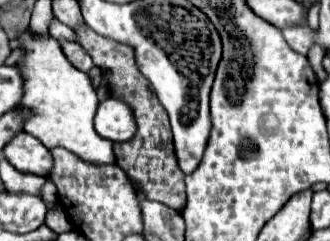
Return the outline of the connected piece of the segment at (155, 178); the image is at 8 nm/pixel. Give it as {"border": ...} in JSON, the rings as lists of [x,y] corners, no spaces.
{"border":[[[81,26],[75,32],[79,36],[77,42],[89,52],[89,56],[93,58],[97,68],[111,72],[111,76],[109,76],[111,92],[121,96],[123,100],[127,100],[127,104],[131,104],[131,108],[135,112],[135,120],[137,120],[135,138],[131,138],[129,142],[121,142],[121,144],[115,142],[117,164],[125,170],[125,174],[133,182],[137,182],[141,198],[161,202],[161,204],[181,212],[185,208],[185,204],[187,204],[187,198],[185,198],[185,174],[181,172],[181,168],[177,164],[169,118],[167,118],[167,112],[161,106],[159,98],[155,96],[151,84],[143,78],[143,74],[135,66],[131,48],[125,46],[125,44],[119,44],[119,42],[103,40],[103,36],[91,32],[91,28],[87,28],[87,26]]]}

